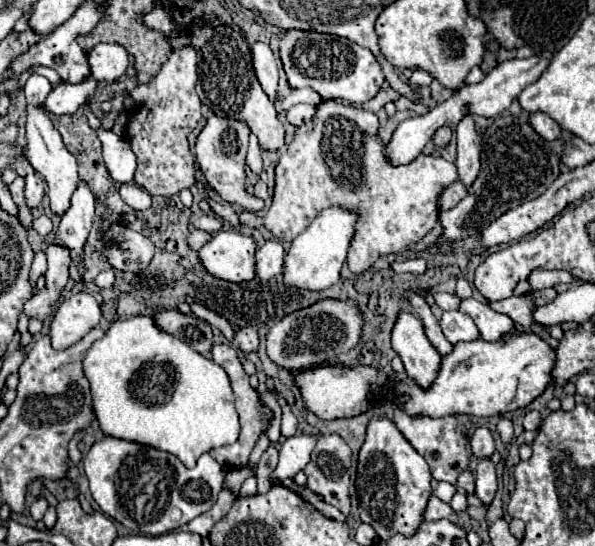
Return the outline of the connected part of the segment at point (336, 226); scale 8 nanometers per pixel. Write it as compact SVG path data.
M330 207L320 211L318 217L310 223L310 227L292 241L292 247L284 257L286 287L310 289L310 291L324 291L332 287L340 279L340 269L346 261L348 245L354 235L354 223L356 223L354 211L344 211L340 207Z

